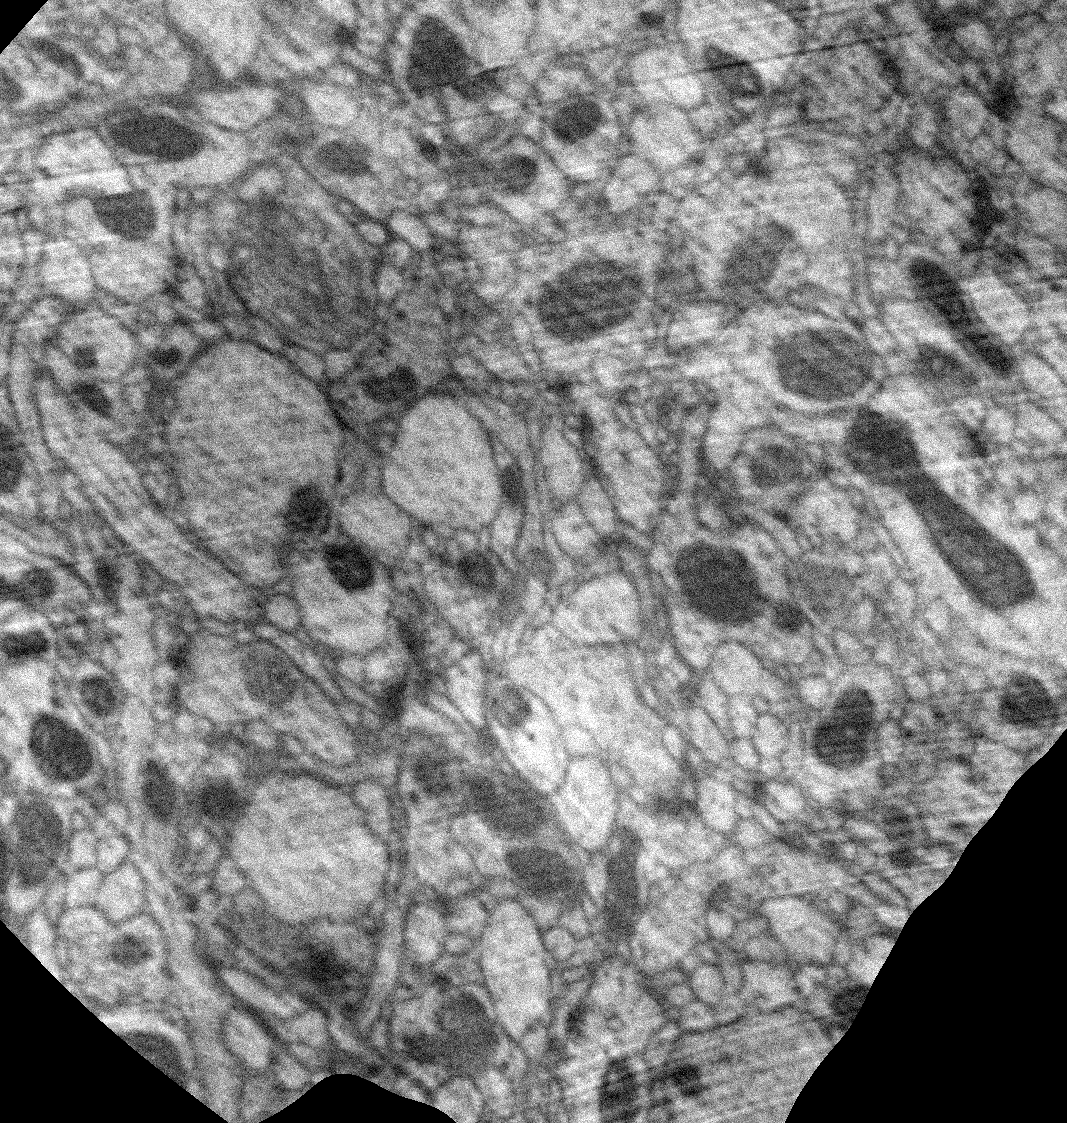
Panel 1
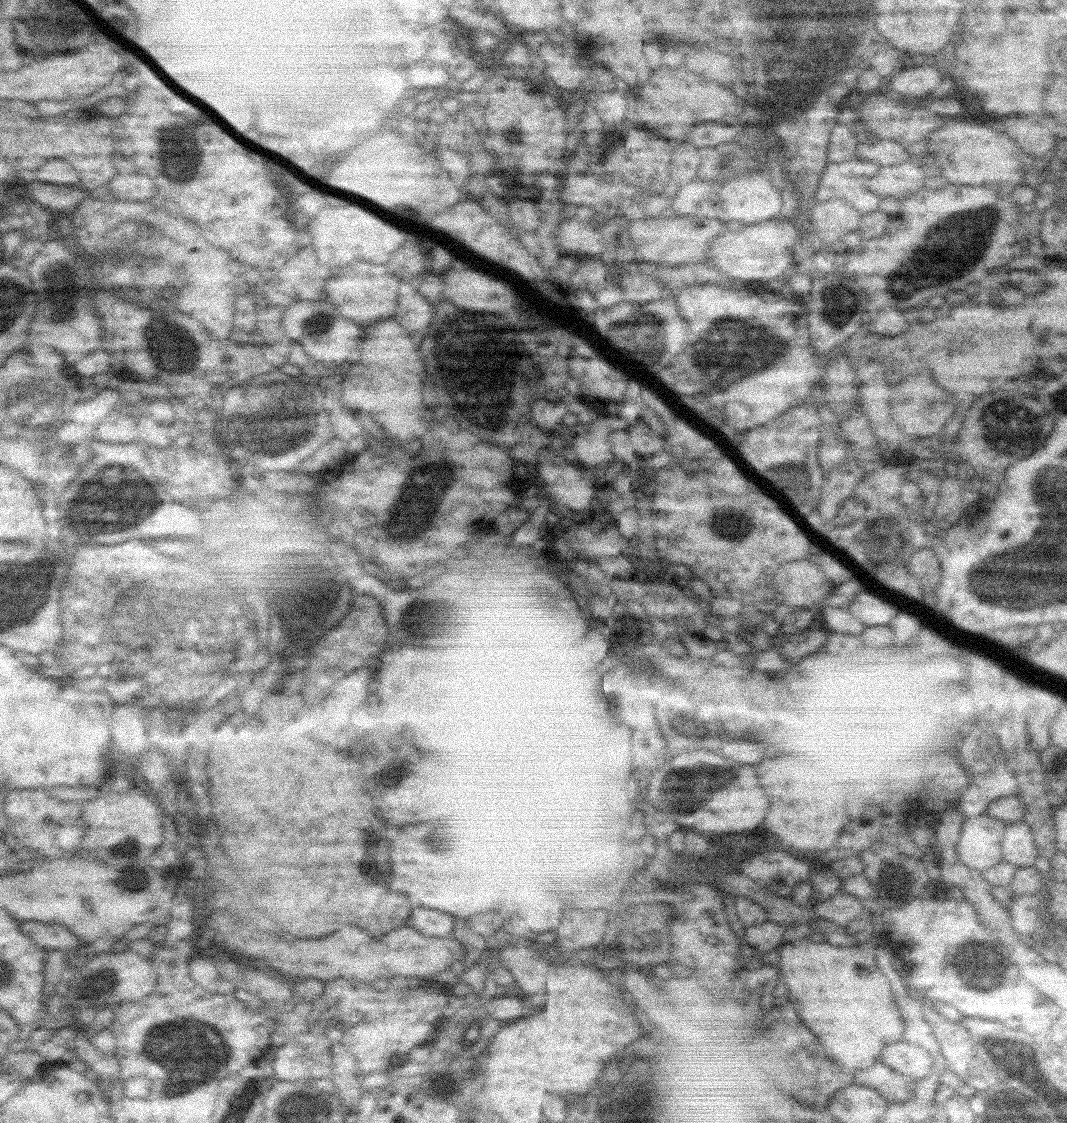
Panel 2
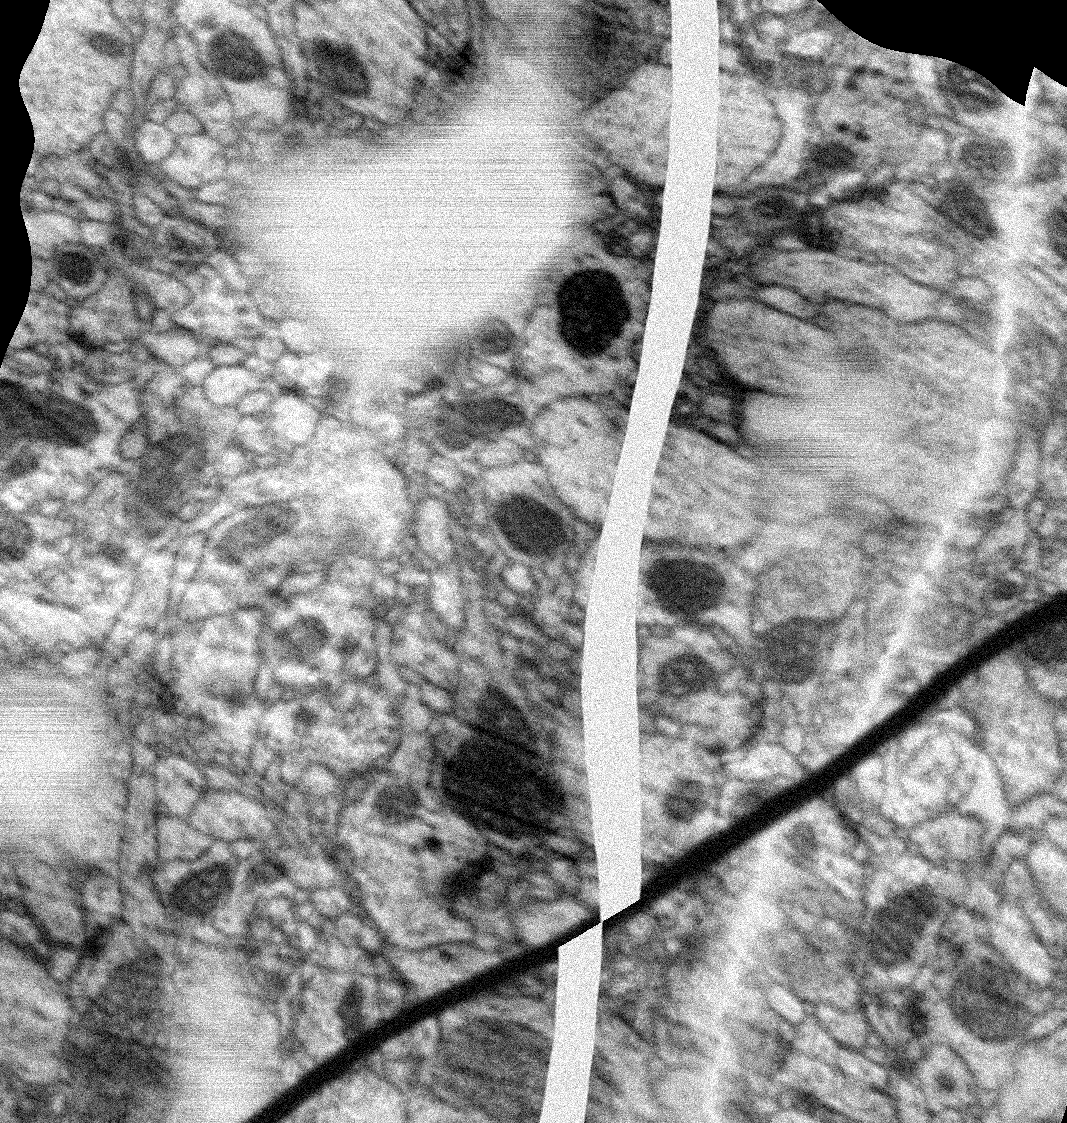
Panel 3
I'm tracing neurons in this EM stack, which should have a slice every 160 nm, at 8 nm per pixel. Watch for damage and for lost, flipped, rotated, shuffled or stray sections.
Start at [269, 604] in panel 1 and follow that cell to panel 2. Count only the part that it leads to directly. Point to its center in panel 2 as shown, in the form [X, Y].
[426, 921]

